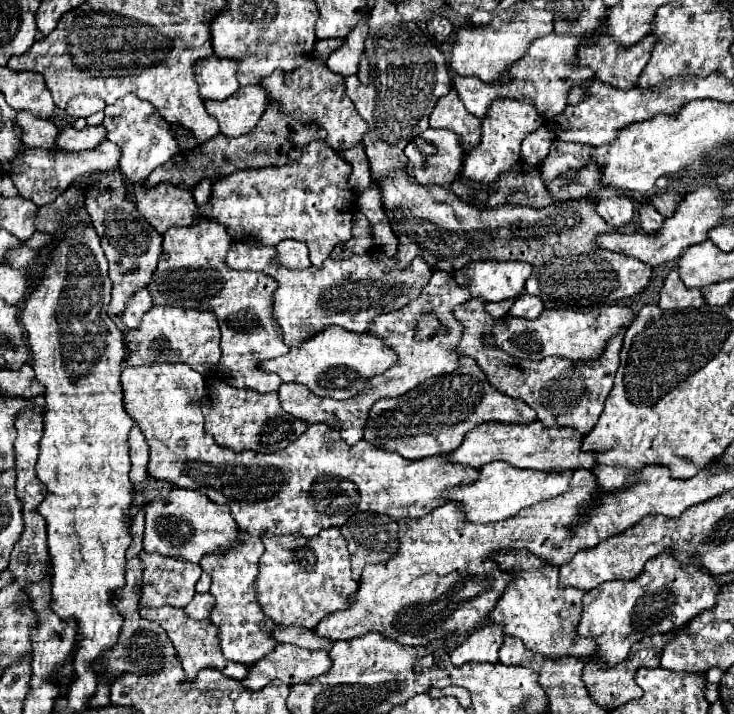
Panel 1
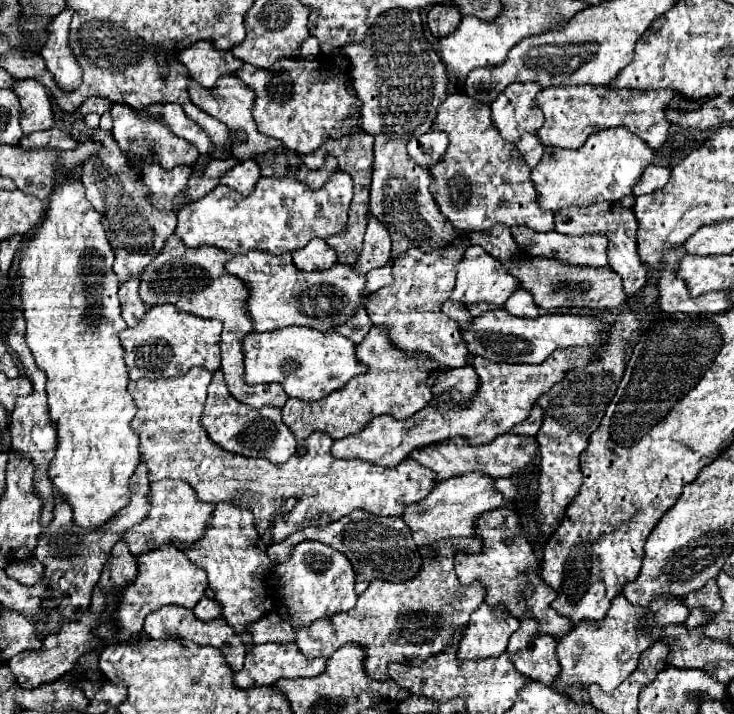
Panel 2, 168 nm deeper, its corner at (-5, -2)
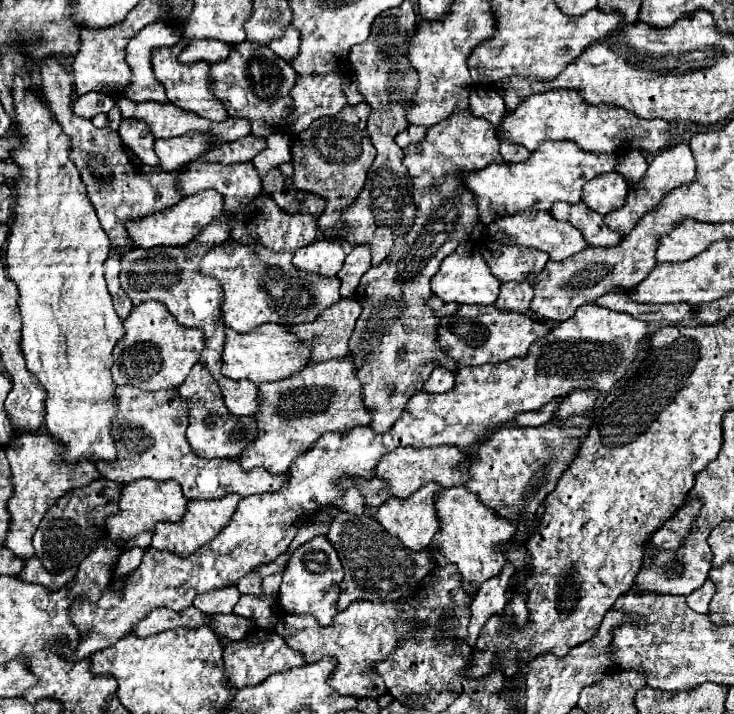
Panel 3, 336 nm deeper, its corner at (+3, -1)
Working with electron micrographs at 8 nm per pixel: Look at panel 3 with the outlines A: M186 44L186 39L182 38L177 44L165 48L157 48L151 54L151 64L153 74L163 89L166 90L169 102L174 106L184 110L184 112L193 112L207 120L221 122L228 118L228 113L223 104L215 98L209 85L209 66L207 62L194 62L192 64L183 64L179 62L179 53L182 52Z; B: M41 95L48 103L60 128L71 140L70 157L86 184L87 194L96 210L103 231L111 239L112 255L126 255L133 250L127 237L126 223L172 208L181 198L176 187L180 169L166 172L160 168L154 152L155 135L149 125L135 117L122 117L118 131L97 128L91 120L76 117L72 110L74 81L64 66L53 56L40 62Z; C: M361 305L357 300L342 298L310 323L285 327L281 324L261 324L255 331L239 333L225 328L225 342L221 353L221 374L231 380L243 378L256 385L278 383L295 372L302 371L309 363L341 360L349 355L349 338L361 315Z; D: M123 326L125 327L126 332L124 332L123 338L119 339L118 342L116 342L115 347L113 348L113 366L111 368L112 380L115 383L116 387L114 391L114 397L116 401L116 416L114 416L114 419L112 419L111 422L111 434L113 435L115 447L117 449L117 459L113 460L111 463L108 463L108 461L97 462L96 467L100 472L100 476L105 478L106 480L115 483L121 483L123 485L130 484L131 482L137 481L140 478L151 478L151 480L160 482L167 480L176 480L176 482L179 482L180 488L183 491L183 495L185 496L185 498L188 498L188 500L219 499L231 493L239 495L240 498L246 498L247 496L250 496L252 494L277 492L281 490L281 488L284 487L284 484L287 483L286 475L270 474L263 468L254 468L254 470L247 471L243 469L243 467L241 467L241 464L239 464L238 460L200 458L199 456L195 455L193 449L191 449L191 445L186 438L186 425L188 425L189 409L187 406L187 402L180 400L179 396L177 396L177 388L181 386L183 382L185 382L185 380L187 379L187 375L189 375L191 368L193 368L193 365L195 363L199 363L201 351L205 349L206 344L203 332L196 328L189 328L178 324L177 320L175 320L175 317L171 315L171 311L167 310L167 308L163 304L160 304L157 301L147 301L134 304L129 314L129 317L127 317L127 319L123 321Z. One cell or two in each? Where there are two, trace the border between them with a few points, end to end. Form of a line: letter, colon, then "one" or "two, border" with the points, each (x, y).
A: one
B: two, border (118, 131), (124, 144), (143, 164), (159, 167)
C: two, border (287, 327), (288, 331), (309, 346), (310, 362)
D: two, border (116, 387), (129, 384), (149, 391), (176, 389)

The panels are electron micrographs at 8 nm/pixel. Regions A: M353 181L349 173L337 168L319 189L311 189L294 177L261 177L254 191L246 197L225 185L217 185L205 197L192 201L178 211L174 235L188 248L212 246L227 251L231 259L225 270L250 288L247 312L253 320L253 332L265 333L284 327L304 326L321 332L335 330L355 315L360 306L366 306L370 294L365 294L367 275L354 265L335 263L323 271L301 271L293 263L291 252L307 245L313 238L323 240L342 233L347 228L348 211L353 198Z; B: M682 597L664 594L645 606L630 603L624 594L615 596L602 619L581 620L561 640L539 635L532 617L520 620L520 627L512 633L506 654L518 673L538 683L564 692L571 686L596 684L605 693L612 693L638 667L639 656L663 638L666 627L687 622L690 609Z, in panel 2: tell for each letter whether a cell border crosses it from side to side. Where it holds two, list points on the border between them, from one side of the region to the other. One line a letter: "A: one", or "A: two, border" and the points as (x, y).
A: two, border (290, 252), (273, 253), (252, 249), (231, 256)
B: two, border (558, 640), (555, 652), (560, 669), (557, 680), (552, 687)

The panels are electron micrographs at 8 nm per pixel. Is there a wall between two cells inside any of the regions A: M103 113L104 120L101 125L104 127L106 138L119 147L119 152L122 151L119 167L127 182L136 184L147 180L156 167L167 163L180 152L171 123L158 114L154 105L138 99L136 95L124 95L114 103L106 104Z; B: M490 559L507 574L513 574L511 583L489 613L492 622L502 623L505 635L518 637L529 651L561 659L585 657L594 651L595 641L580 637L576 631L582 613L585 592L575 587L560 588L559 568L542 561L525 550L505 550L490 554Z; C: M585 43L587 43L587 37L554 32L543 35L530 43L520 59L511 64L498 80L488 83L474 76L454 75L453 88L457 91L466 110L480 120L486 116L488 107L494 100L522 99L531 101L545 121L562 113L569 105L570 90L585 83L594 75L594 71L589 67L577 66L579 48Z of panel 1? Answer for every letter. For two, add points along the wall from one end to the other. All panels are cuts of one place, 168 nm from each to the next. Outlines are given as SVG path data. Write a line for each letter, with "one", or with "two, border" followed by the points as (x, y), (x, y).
A: one
B: one
C: one

